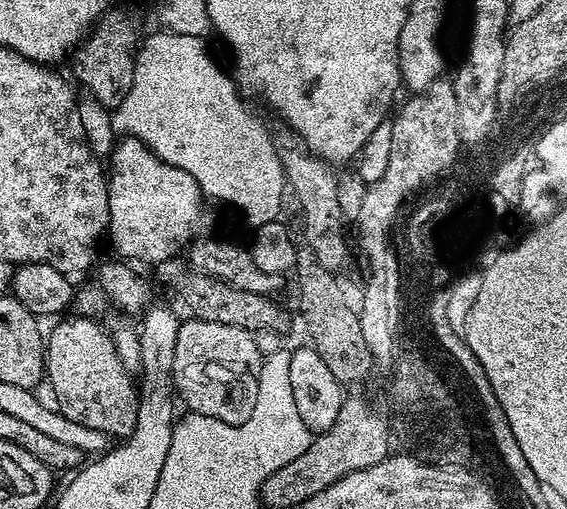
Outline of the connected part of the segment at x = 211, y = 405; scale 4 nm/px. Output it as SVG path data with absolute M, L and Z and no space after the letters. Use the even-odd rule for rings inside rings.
M194 319L181 321L179 335L175 339L175 359L173 360L173 388L185 400L185 409L202 413L219 419L228 425L239 425L245 422L255 411L255 399L261 382L261 362L263 352L257 346L258 339L252 332L224 323L203 322Z

